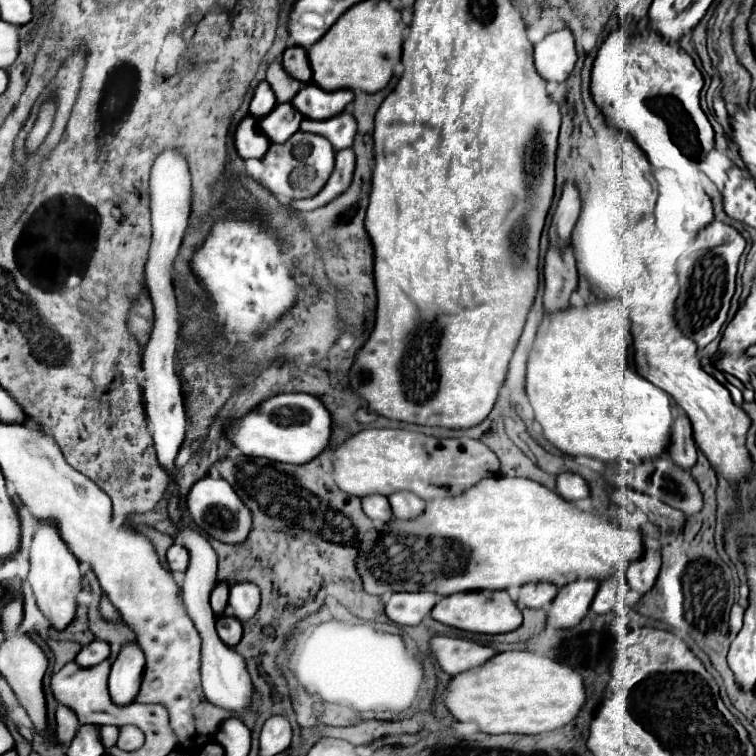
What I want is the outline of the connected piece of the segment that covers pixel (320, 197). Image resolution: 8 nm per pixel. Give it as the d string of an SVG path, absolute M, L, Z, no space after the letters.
M341 149L337 151L337 161L335 161L335 169L327 181L327 185L309 199L299 199L299 201L291 201L291 207L297 211L315 211L323 205L327 205L329 201L333 201L337 195L341 195L343 191L347 191L351 179L353 179L353 171L355 171L355 155L353 149Z

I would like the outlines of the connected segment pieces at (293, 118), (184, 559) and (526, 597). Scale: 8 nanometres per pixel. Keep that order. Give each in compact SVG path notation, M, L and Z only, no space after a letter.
M279 103L265 119L259 119L259 125L273 143L283 143L299 129L301 119L303 115L291 103Z
M171 545L167 551L167 563L169 563L171 571L185 573L185 567L189 565L189 553L185 551L183 545Z
M533 583L523 585L519 593L519 601L523 607L545 607L551 603L553 595L557 595L557 587L551 583Z

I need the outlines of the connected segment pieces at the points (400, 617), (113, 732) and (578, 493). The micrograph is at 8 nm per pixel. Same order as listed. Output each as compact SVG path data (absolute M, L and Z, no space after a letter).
M429 591L393 593L387 601L387 617L399 625L419 625L419 621L435 607L437 595Z
M107 725L107 727L101 727L101 741L105 745L105 749L111 749L117 739L119 739L119 727L113 727L113 725Z
M561 473L557 475L557 493L567 501L579 501L589 497L589 485L577 473Z

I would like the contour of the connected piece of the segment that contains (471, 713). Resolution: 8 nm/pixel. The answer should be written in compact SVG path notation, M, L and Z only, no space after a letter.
M529 651L499 653L483 667L455 675L445 693L445 705L457 721L475 723L491 735L555 731L579 715L585 699L583 677L575 669Z

